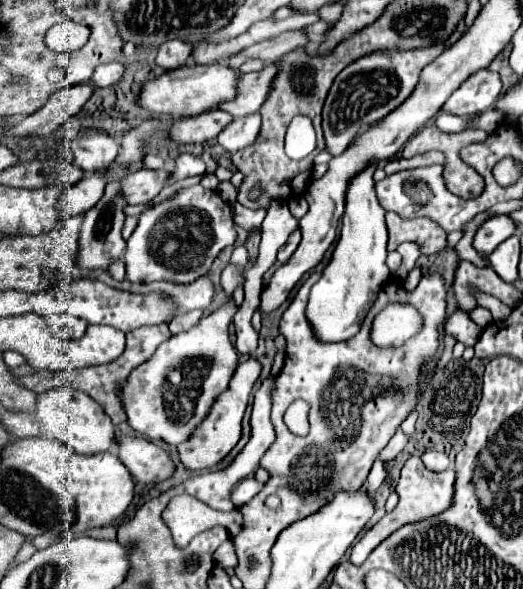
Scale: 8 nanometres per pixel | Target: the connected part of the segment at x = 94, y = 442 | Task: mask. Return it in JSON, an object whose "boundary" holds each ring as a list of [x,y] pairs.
{"boundary":[[[54,388],[50,392],[44,392],[38,396],[38,408],[36,416],[40,420],[40,428],[46,436],[56,438],[70,446],[78,454],[96,454],[96,452],[108,452],[116,446],[118,428],[112,424],[112,420],[106,416],[102,406],[94,402],[88,394],[82,394],[74,388]]]}

